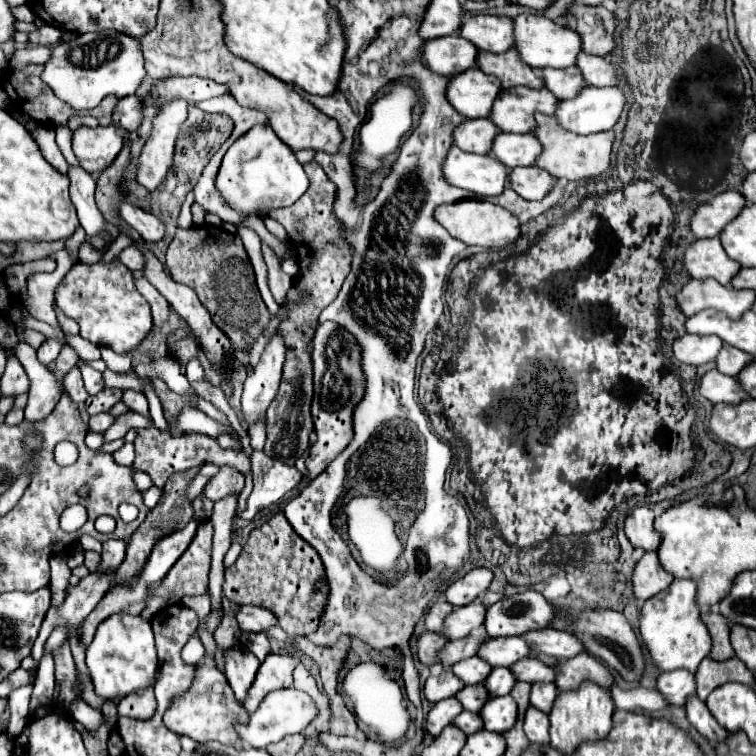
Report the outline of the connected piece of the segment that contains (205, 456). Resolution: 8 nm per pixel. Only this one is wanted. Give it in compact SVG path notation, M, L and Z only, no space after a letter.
M155 426L151 428L141 428L139 430L139 436L135 440L135 468L137 470L143 470L151 476L153 484L163 488L165 482L169 480L171 474L175 472L185 472L193 466L199 466L199 464L215 464L215 466L231 466L235 470L241 470L243 476L247 476L251 472L251 462L247 458L245 452L233 452L233 450L223 450L217 440L205 436L205 434L197 434L197 432L191 432L191 434L185 434L185 436L171 436L167 432L159 432Z

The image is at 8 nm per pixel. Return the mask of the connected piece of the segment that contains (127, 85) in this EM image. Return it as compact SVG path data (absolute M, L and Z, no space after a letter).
M117 30L81 34L73 42L55 44L51 52L53 56L45 64L43 80L51 86L57 98L67 102L77 112L95 108L109 94L117 98L135 94L135 90L147 76L143 54L139 50L139 40Z

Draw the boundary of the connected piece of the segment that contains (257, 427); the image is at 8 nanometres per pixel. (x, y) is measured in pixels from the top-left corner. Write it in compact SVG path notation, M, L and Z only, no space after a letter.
M261 416L255 424L251 424L251 428L247 430L249 438L251 438L251 446L255 450L261 450L265 444L265 416Z

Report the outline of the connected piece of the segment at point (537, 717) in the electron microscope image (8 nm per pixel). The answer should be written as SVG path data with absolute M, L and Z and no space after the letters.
M529 706L527 714L525 714L525 734L535 744L547 744L549 742L549 718L547 718L547 714Z

